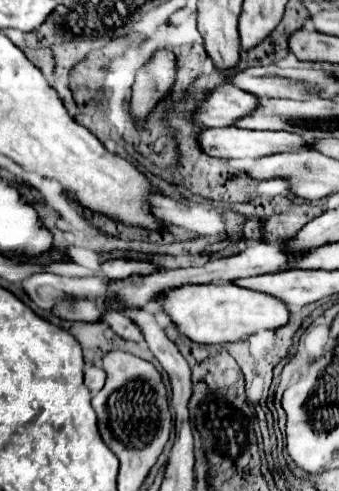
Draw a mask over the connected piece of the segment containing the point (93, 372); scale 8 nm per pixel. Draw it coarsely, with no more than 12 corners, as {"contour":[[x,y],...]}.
{"contour":[[102,367],[84,369],[84,383],[92,395],[104,387]]}

